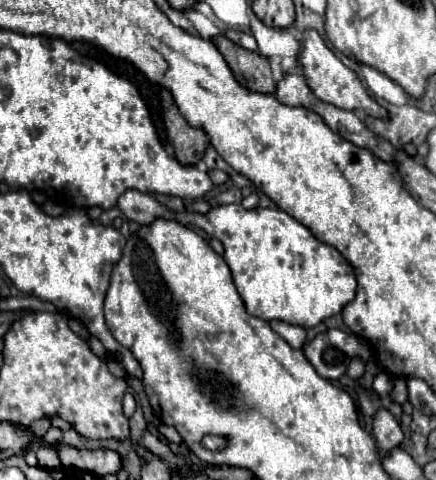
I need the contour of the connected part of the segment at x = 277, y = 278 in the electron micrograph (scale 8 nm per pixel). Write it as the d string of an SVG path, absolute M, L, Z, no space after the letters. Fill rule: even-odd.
M127 190L119 196L117 208L137 224L149 224L155 218L175 218L181 224L195 224L209 236L217 238L225 248L225 262L231 268L233 282L251 316L265 322L281 320L303 328L339 314L353 298L357 280L353 266L331 246L319 242L309 228L279 208L245 210L241 204L215 206L207 214L171 212L151 194Z

